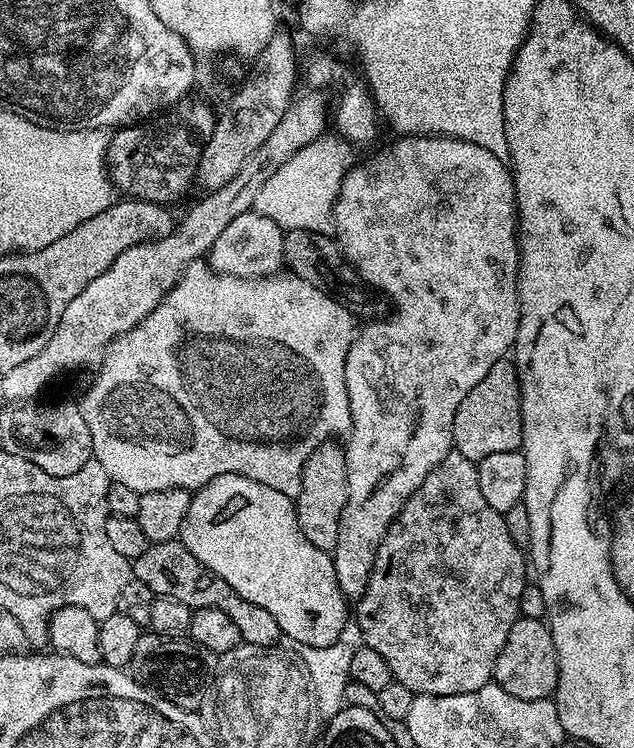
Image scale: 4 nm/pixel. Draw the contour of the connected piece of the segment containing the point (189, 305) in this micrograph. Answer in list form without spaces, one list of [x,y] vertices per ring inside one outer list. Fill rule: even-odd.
[[[204,262],[191,264],[180,276],[180,281],[164,295],[162,302],[141,324],[134,326],[126,334],[117,336],[116,339],[108,345],[104,362],[95,373],[95,376],[97,375],[96,381],[89,386],[88,393],[85,394],[84,400],[81,399],[79,401],[80,413],[86,418],[86,426],[90,426],[90,438],[92,439],[92,454],[94,459],[106,469],[106,474],[111,483],[130,486],[130,490],[141,494],[153,492],[154,490],[166,490],[167,488],[187,488],[189,490],[195,490],[206,486],[206,482],[210,482],[222,474],[242,474],[246,478],[254,478],[254,482],[262,482],[262,486],[270,486],[274,490],[279,490],[279,492],[287,496],[293,498],[299,496],[302,490],[302,474],[304,473],[304,467],[310,458],[313,447],[318,444],[329,443],[333,438],[347,437],[348,432],[352,428],[350,398],[346,390],[346,354],[350,350],[353,340],[356,338],[358,324],[352,321],[352,316],[347,310],[349,311],[335,295],[329,294],[325,289],[314,286],[310,282],[306,282],[302,278],[291,274],[277,274],[274,276],[228,276],[224,272],[213,272],[211,267]]]

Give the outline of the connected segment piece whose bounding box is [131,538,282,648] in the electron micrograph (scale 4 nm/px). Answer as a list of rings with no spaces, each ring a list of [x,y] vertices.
[[[163,540],[157,544],[149,543],[144,554],[131,561],[132,575],[138,582],[146,582],[156,596],[178,598],[178,602],[186,602],[193,610],[198,608],[214,608],[222,610],[238,626],[240,639],[250,646],[274,648],[281,643],[282,633],[278,622],[274,622],[274,614],[266,614],[262,606],[254,606],[254,602],[246,602],[238,590],[226,586],[218,574],[214,574],[184,545],[184,541]]]

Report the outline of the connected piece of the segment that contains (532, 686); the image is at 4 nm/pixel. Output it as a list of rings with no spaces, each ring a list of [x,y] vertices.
[[[521,616],[510,626],[510,634],[506,634],[506,646],[502,646],[502,654],[498,654],[498,662],[494,673],[494,682],[506,694],[514,694],[514,698],[523,700],[547,700],[556,691],[558,682],[558,654],[554,650],[554,638],[544,620],[535,620]]]

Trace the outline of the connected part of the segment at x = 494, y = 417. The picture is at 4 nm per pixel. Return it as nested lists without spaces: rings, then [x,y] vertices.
[[[511,359],[494,362],[486,378],[482,378],[482,382],[478,382],[478,386],[474,386],[474,390],[470,390],[466,398],[462,398],[458,414],[454,414],[452,446],[455,451],[477,462],[487,458],[489,454],[521,451],[520,379],[516,373],[516,365]]]

